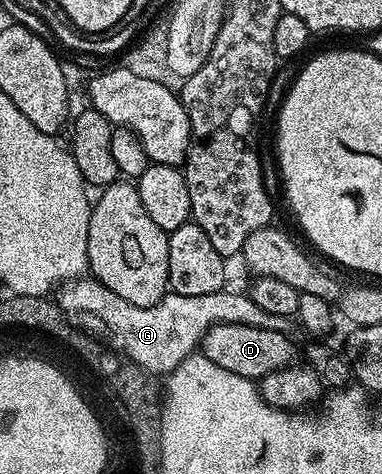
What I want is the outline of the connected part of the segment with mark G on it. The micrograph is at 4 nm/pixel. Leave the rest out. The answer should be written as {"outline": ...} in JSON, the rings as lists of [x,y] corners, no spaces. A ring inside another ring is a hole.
{"outline":[[[83,276],[71,281],[70,294],[66,294],[66,306],[90,306],[98,318],[106,318],[114,330],[118,330],[123,341],[123,352],[136,358],[140,368],[157,376],[168,376],[173,370],[199,349],[208,328],[216,324],[248,324],[252,328],[289,331],[290,318],[264,312],[260,304],[250,299],[249,293],[237,294],[231,288],[208,292],[208,296],[180,296],[168,292],[160,301],[151,306],[128,304],[112,288],[104,288],[93,276]]]}

